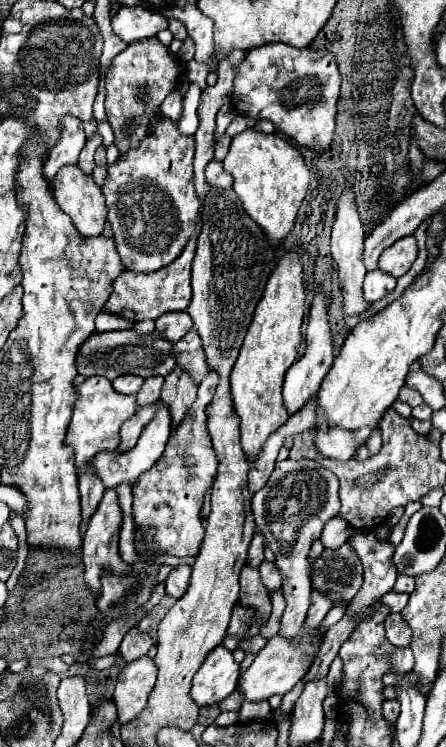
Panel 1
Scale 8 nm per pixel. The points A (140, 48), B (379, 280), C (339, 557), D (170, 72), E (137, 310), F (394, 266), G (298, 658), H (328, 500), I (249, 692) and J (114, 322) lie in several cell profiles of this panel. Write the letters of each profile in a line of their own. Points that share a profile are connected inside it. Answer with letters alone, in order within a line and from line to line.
A D
B
C
E
F
G I
H
J

